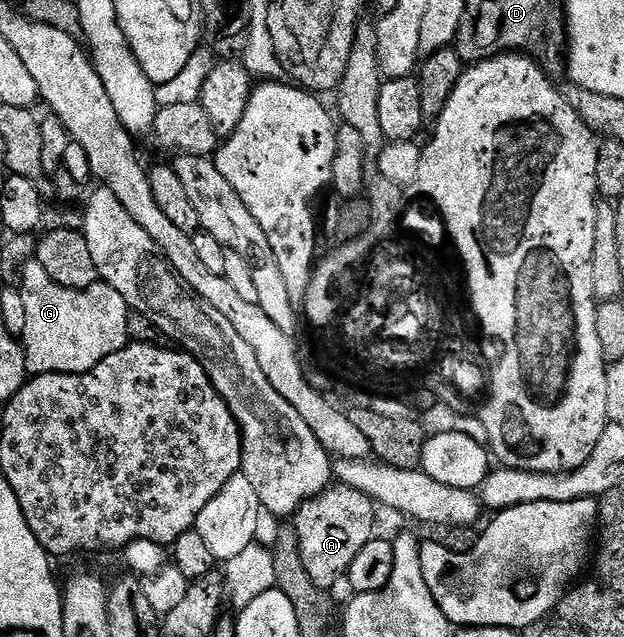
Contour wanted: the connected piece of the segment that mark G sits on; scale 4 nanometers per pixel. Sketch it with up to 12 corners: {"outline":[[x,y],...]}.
{"outline":[[28,261],[30,374],[86,373],[130,344],[115,287],[68,289]]}

